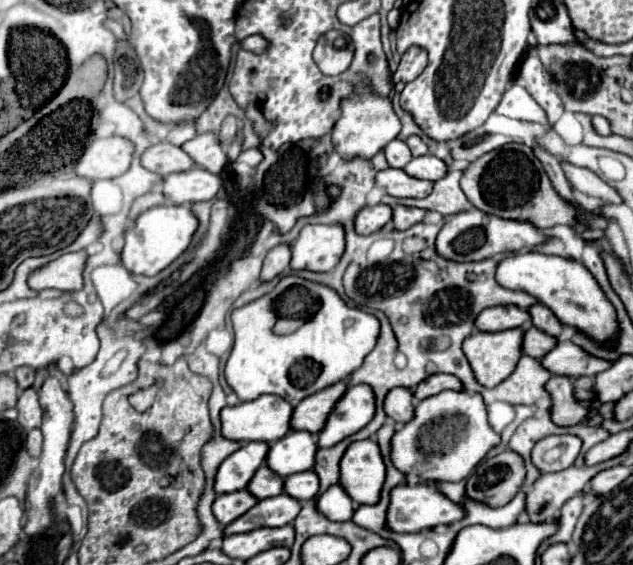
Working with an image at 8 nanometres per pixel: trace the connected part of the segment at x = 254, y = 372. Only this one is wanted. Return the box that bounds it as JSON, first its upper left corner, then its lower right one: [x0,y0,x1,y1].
[224,276,380,406]

